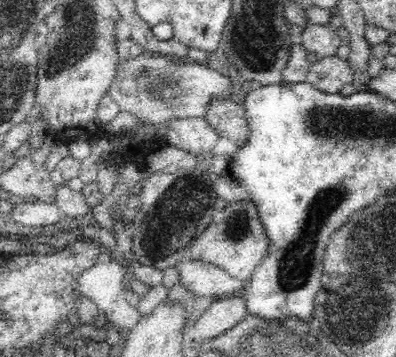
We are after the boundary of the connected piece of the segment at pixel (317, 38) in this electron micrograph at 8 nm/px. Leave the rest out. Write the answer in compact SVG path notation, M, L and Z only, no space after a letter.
M308 24L304 27L300 45L308 52L319 55L320 58L335 56L341 44L337 29L329 25Z

